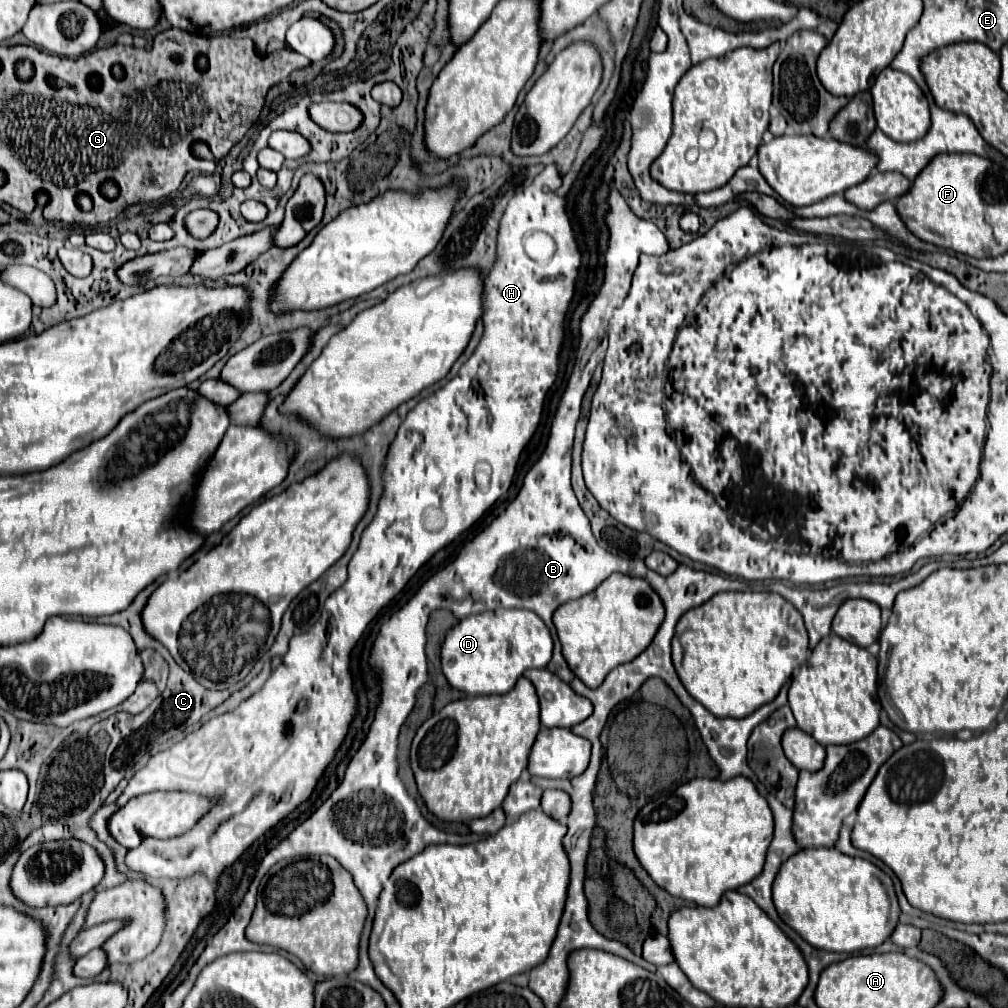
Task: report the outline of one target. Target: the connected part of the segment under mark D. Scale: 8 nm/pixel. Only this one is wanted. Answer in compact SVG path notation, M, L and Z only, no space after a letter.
M524 609L486 611L460 619L458 625L446 633L440 659L442 659L442 673L454 689L466 695L492 695L492 693L500 695L508 693L526 669L544 669L548 665L548 661L552 659L552 637L548 627L532 611Z

